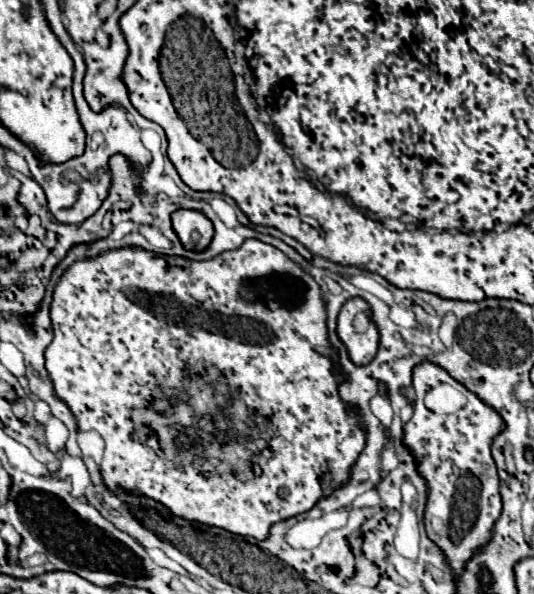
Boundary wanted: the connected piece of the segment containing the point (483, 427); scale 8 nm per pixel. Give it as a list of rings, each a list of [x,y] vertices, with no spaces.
[[[424,361],[414,369],[416,401],[414,415],[404,425],[404,445],[416,461],[416,471],[428,485],[428,503],[424,509],[426,535],[440,547],[454,575],[460,577],[468,559],[472,559],[472,555],[476,555],[476,551],[486,547],[488,539],[492,539],[492,527],[502,511],[498,491],[500,481],[490,455],[490,445],[504,429],[504,423],[492,407],[464,387],[460,391],[468,397],[468,403],[458,413],[436,415],[424,405],[424,395],[430,387],[440,383],[450,383],[454,387],[460,385],[434,363]]]

